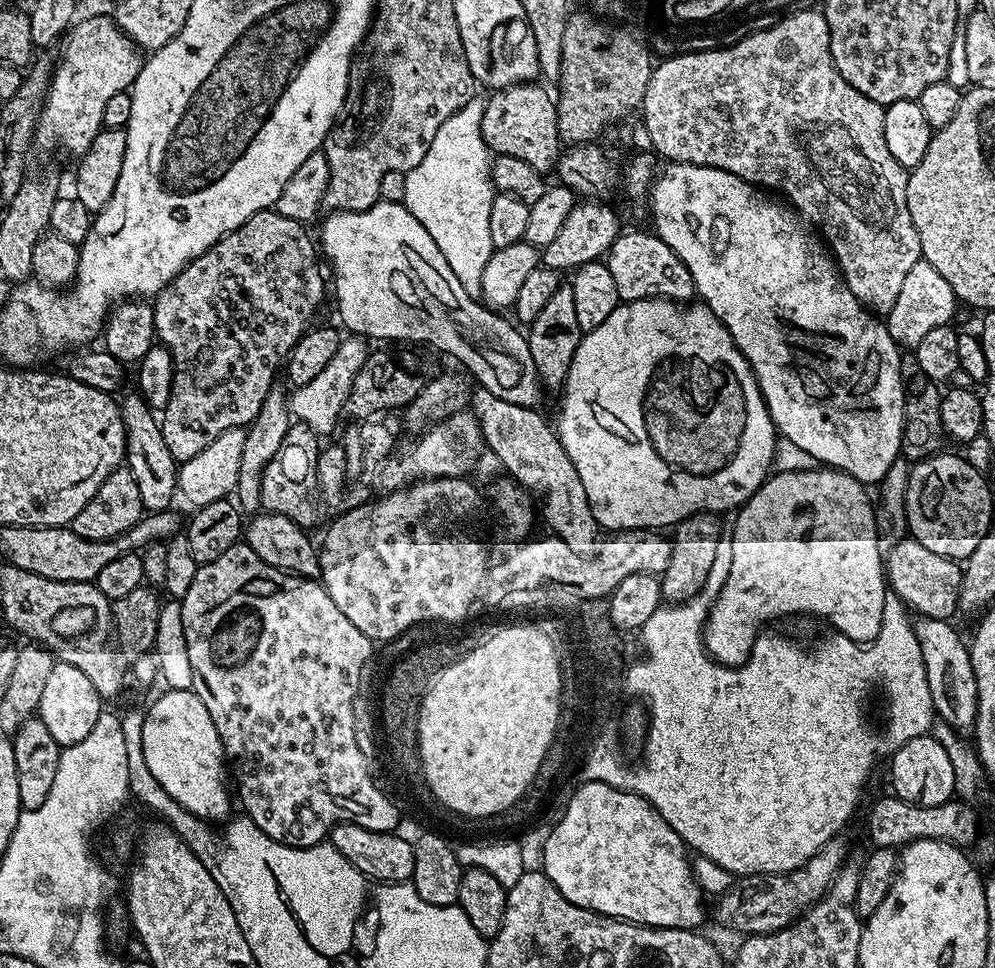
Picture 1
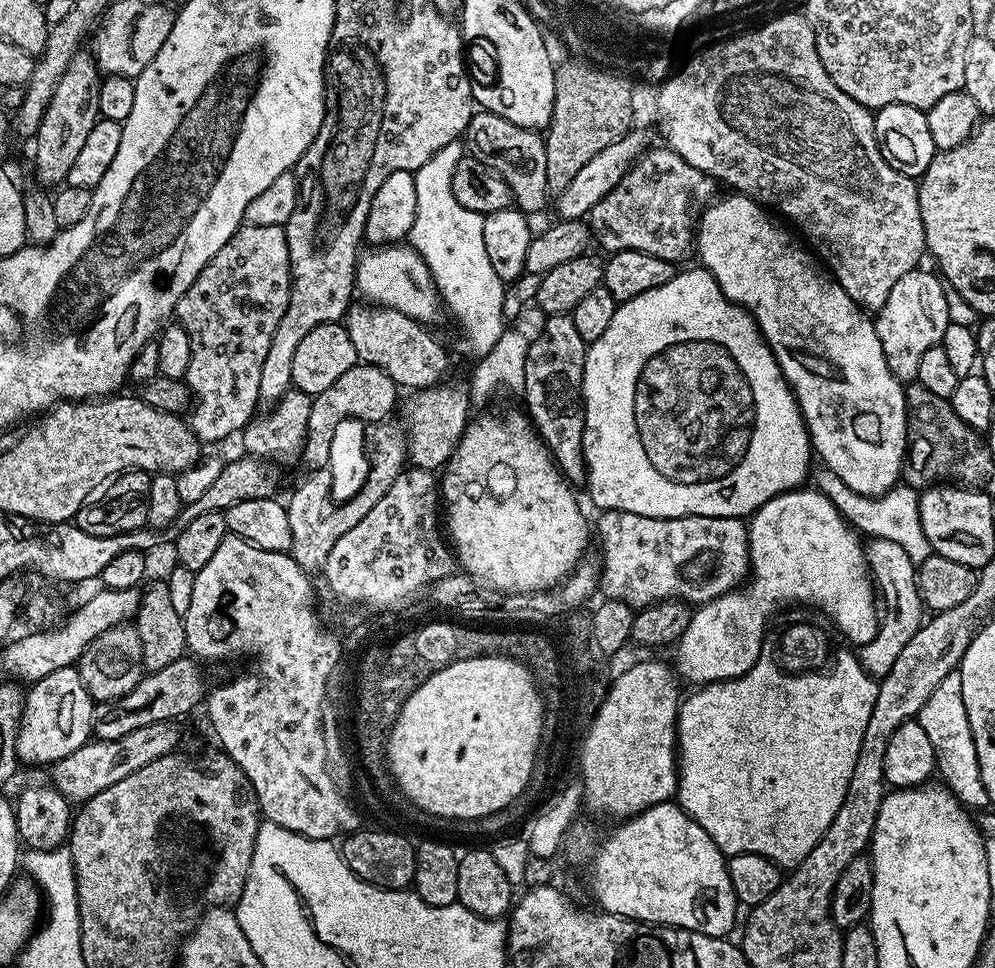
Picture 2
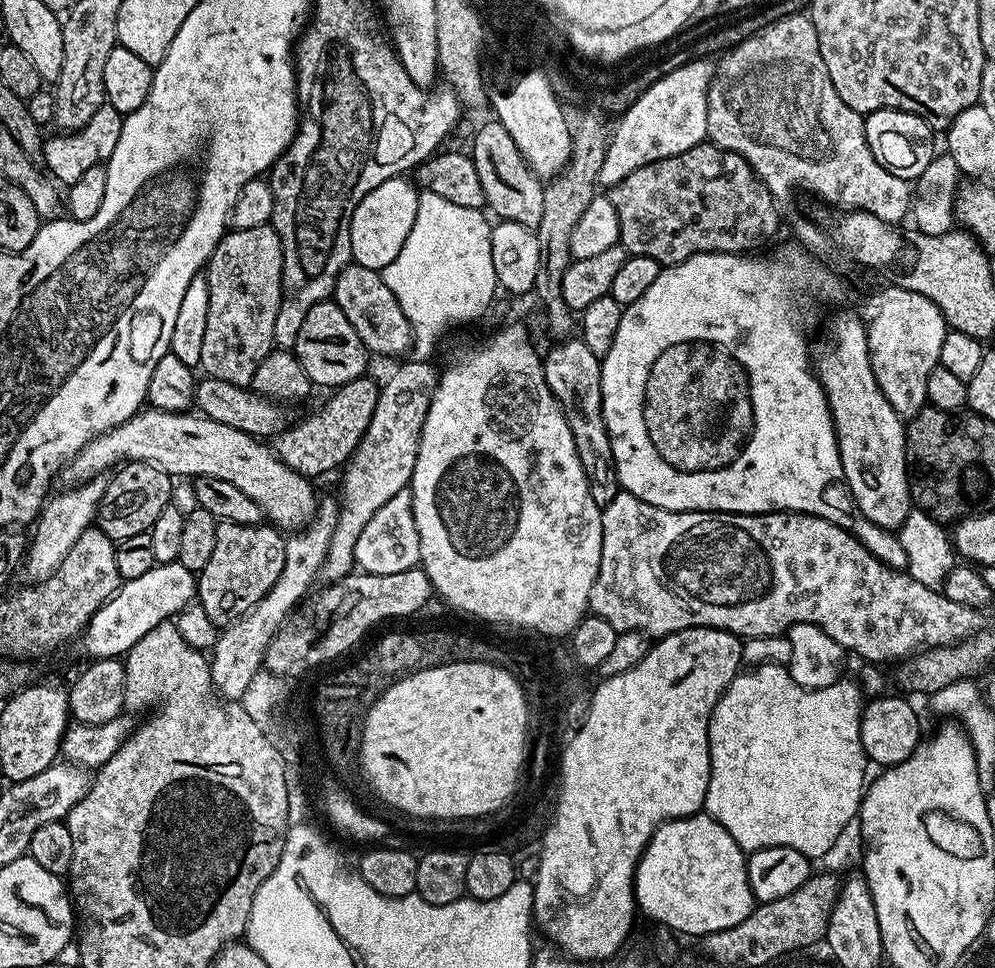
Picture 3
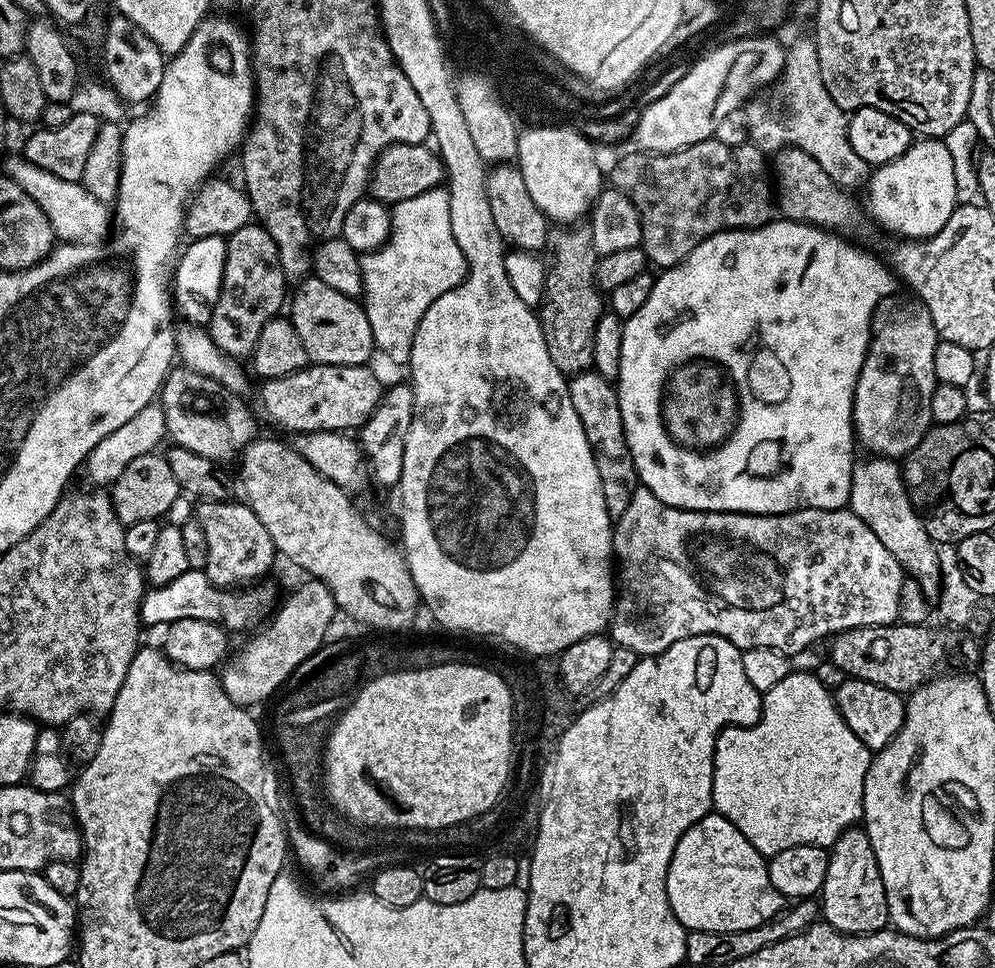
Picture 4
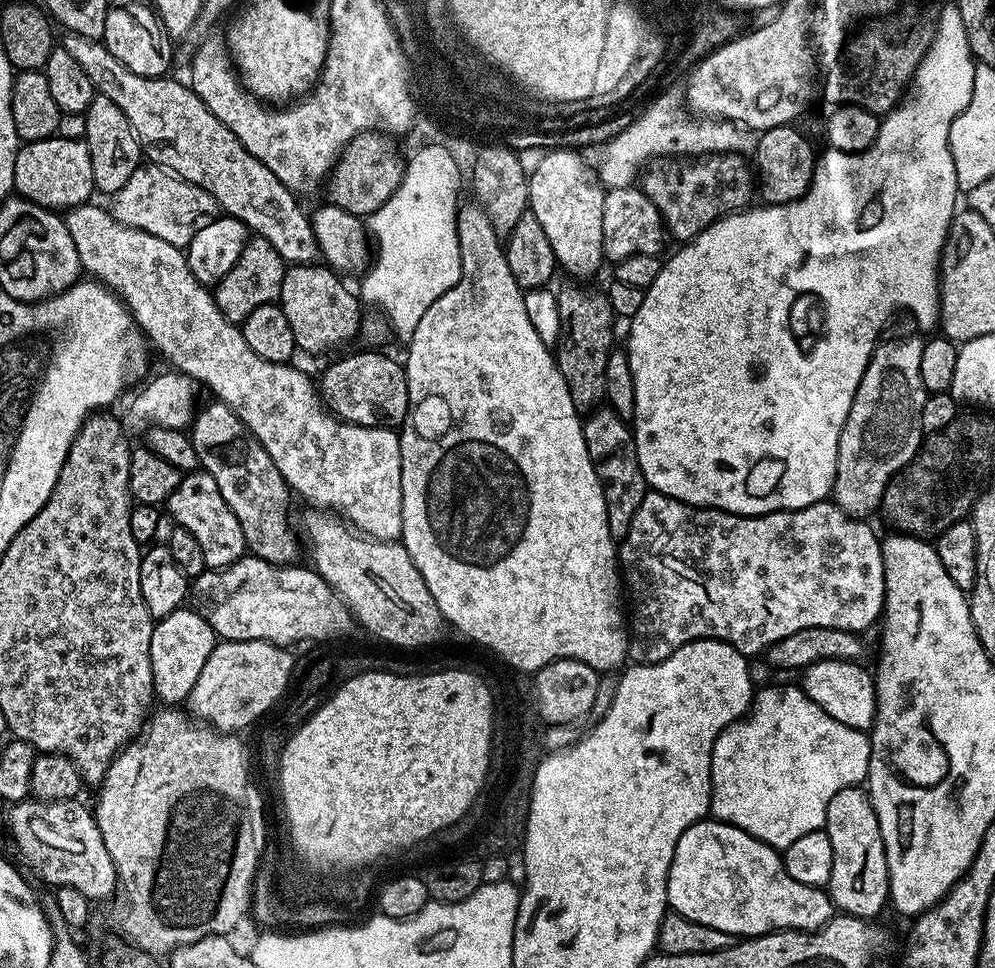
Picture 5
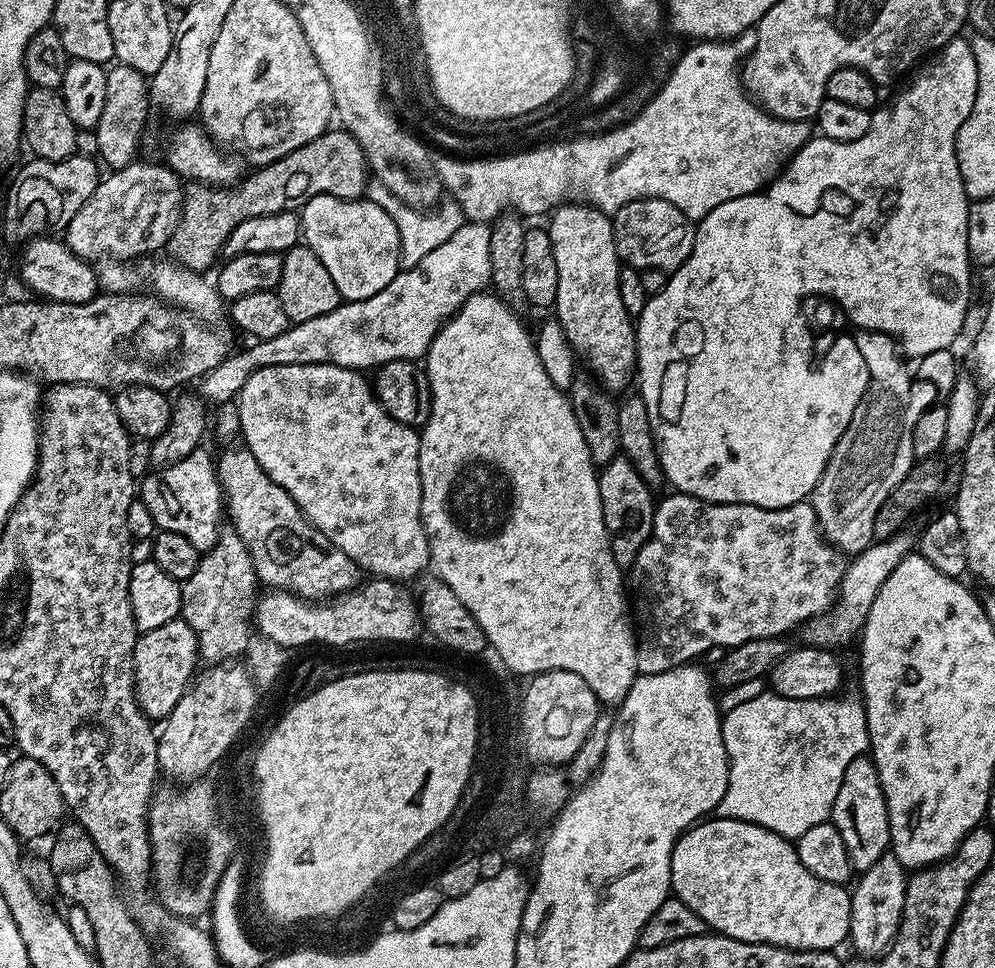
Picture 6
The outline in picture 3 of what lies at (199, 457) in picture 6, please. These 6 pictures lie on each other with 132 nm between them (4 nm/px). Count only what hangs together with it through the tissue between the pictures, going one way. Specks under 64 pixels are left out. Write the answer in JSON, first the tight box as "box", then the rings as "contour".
{"box":[198,523,285,624],"contour":[[[217,523],[214,554],[210,554],[210,562],[198,574],[198,603],[213,624],[231,624],[267,594],[282,571],[284,544],[285,537],[263,523]]]}

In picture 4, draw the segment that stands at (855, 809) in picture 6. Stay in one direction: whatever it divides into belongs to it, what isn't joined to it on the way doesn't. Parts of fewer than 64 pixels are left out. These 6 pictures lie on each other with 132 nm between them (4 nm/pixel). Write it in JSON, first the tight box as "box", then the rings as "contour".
{"box":[818,827,889,936],"contour":[[[863,827],[847,828],[834,843],[828,854],[826,878],[818,893],[818,908],[822,913],[823,923],[834,930],[845,932],[848,936],[861,936],[867,932],[882,932],[889,927],[888,907],[886,906],[886,890],[882,886],[882,874],[878,870],[878,858],[874,858],[874,846],[870,846],[870,838]]]}

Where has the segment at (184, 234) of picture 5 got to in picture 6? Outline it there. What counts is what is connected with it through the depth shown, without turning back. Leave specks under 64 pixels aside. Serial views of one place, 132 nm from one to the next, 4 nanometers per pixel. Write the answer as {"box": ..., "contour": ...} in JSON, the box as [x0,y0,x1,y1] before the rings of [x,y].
{"box":[66,162,185,262],"contour":[[[133,162],[109,171],[94,194],[86,198],[82,210],[74,214],[66,229],[66,243],[75,256],[89,262],[105,258],[132,262],[135,256],[144,256],[159,248],[161,251],[167,245],[180,218],[185,189],[180,188],[181,177],[163,163],[140,163]]]}

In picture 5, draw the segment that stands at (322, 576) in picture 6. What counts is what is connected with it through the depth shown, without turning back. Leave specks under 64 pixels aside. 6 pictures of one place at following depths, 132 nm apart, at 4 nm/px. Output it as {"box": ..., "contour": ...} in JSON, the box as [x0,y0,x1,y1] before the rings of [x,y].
{"box":[190,402,302,565],"contour":[[[212,402],[197,411],[190,425],[190,439],[199,467],[209,472],[226,498],[226,506],[234,510],[247,551],[271,564],[295,565],[300,556],[302,540],[297,529],[288,521],[288,483],[266,450],[252,436],[252,432],[234,414],[230,405]]]}

